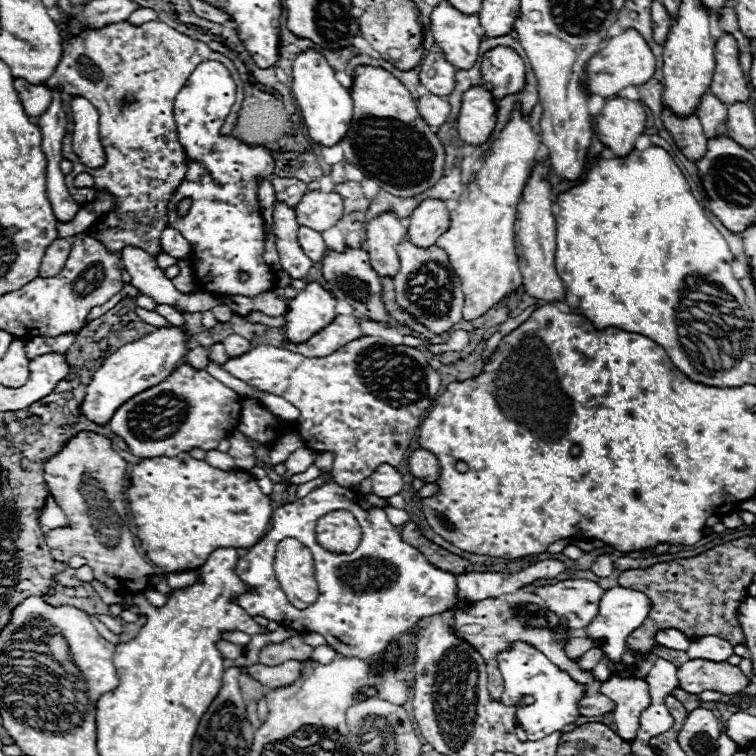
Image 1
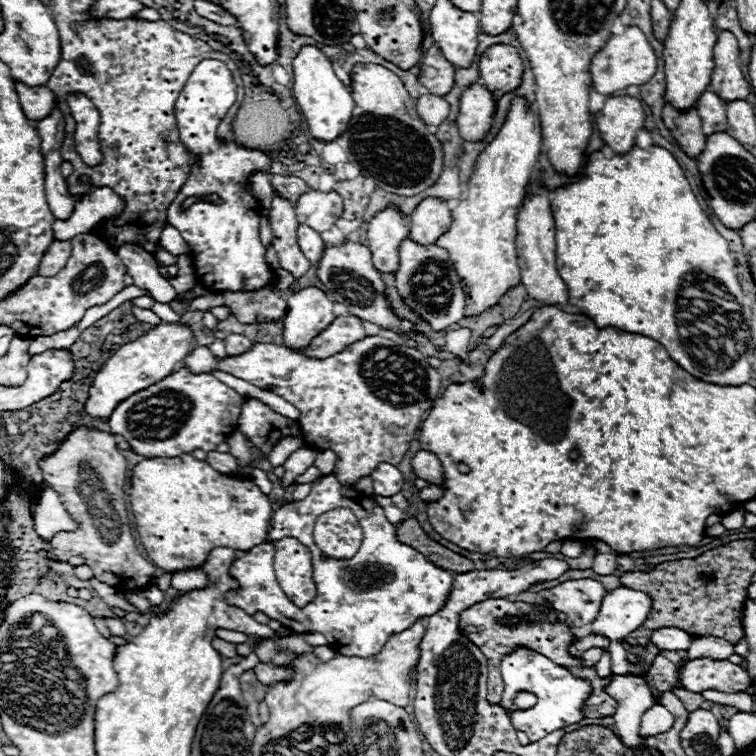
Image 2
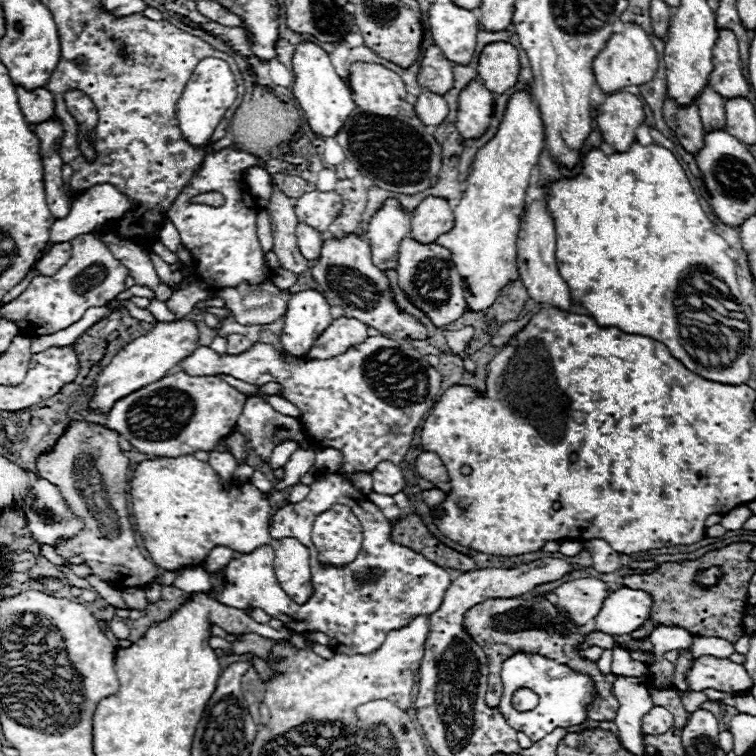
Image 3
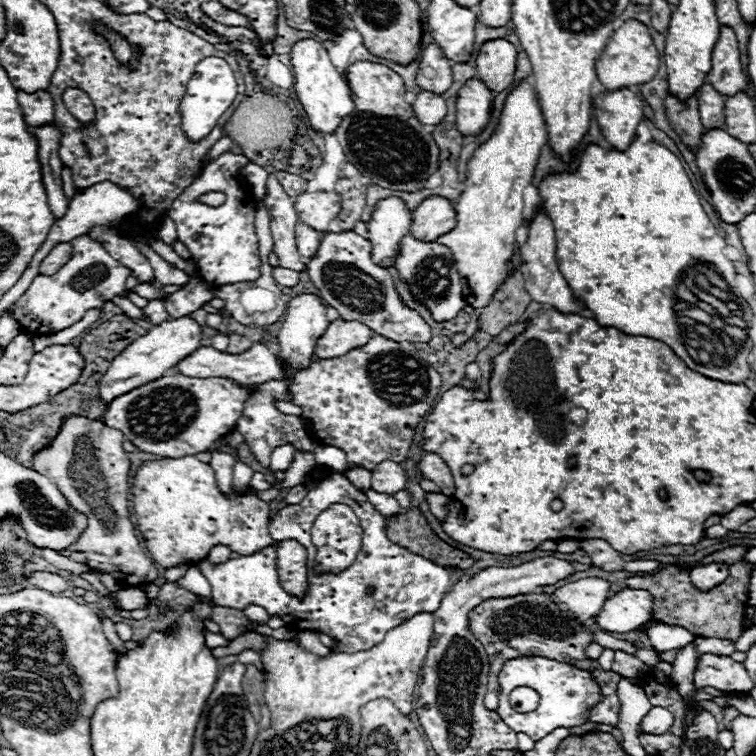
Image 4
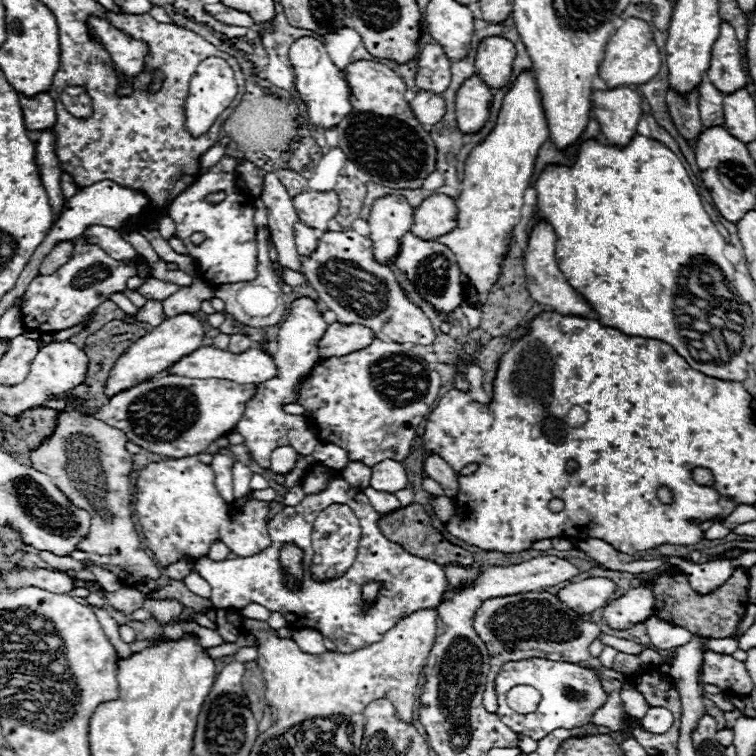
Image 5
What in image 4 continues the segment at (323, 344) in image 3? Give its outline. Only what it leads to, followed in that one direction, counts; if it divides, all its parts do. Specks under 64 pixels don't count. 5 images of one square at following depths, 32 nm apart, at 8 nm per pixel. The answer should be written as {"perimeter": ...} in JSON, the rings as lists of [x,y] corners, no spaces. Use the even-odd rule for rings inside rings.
{"perimeter":[[[334,320],[326,332],[318,338],[316,344],[316,358],[334,358],[334,356],[342,356],[362,344],[368,344],[368,340],[372,338],[372,330],[364,324],[358,322],[342,322],[342,320]]]}

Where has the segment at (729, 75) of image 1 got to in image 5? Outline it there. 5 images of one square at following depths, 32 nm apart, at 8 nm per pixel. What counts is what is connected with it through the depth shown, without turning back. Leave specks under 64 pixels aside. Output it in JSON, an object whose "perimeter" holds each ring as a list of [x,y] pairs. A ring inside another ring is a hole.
{"perimeter":[[[722,22],[720,36],[716,38],[710,54],[710,68],[708,68],[708,80],[720,90],[720,92],[736,92],[738,88],[746,86],[748,76],[742,66],[742,54],[740,46],[734,34],[734,28],[728,22]]]}

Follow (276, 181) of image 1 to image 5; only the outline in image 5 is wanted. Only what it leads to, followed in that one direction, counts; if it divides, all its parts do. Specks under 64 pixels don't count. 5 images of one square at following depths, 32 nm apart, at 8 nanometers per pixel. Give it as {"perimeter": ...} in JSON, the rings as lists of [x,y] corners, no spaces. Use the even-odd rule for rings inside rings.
{"perimeter":[[[280,168],[280,170],[276,170],[274,174],[282,180],[284,188],[290,192],[290,196],[298,196],[298,194],[302,194],[302,192],[308,190],[308,180],[302,178],[302,176],[300,176],[298,172],[294,172],[294,170]]]}

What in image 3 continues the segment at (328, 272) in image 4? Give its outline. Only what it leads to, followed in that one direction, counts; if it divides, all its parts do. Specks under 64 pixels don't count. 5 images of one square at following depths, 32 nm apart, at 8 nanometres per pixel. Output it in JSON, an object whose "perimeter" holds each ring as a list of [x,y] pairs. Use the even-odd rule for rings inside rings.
{"perimeter":[[[346,234],[342,238],[328,238],[322,242],[320,256],[312,264],[312,278],[318,290],[326,296],[330,306],[342,308],[344,316],[354,316],[366,326],[388,334],[394,340],[426,340],[426,326],[412,314],[402,312],[394,300],[390,280],[384,270],[372,264],[370,244],[356,234]]]}

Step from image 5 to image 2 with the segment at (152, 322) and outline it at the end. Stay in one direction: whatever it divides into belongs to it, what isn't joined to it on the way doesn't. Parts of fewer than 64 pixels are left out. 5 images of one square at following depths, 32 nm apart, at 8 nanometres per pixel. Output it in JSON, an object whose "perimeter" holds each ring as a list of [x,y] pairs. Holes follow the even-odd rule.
{"perimeter":[[[154,302],[150,310],[154,310],[154,312],[156,312],[162,320],[166,320],[166,322],[180,322],[180,316],[178,316],[168,304],[158,304],[158,302]]]}

